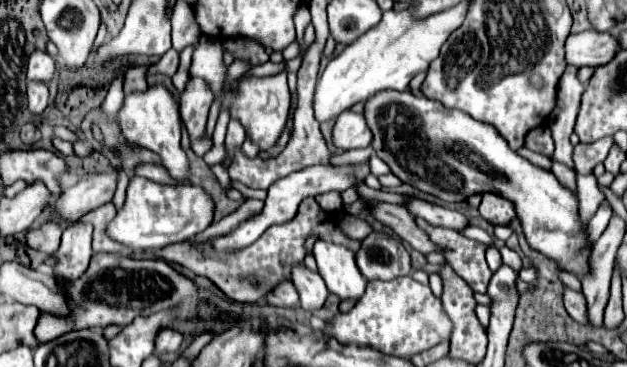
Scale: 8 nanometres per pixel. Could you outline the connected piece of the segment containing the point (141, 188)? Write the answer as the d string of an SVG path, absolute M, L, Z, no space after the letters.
M133 177L127 187L127 199L117 217L109 223L109 237L133 247L133 251L147 251L179 243L205 231L213 221L215 203L211 195L199 185L159 185L145 177Z

